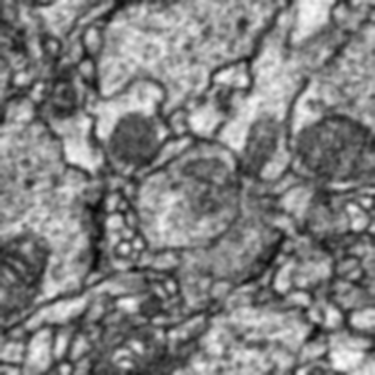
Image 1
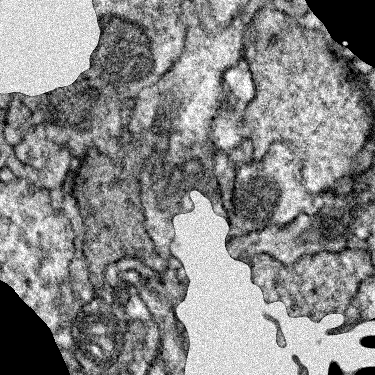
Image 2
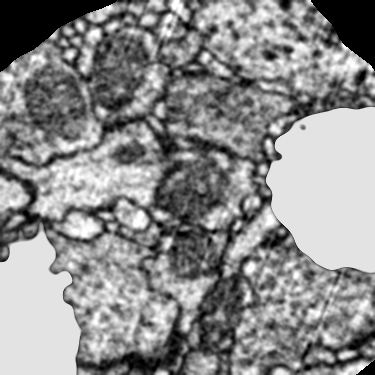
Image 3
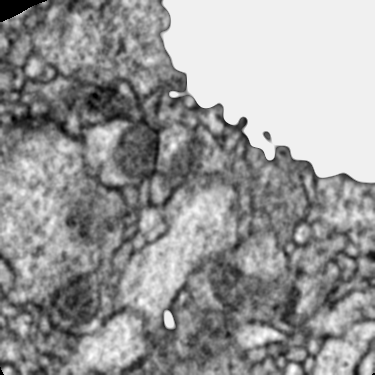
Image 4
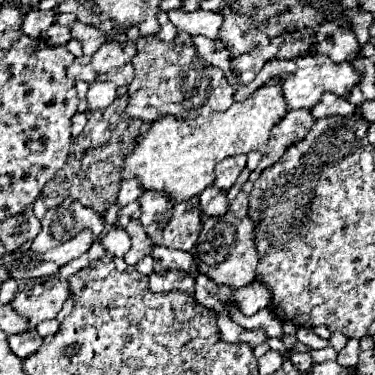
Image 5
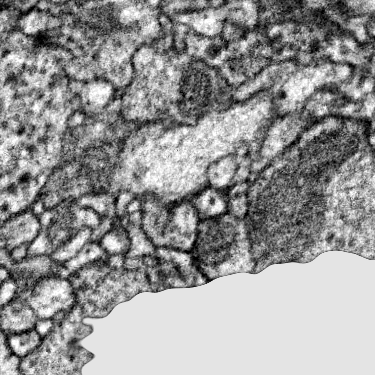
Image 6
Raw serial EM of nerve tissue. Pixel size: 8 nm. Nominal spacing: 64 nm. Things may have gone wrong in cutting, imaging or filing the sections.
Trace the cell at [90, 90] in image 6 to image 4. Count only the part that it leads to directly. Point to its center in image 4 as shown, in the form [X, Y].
[302, 234]

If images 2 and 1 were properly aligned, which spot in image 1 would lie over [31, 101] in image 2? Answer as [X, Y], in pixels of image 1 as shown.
[355, 249]

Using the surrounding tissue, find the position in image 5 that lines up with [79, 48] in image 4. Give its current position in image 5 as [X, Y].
[223, 361]

